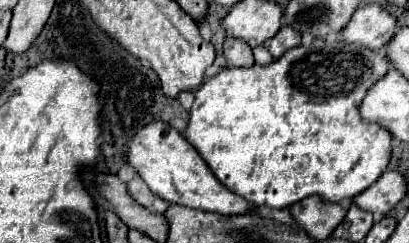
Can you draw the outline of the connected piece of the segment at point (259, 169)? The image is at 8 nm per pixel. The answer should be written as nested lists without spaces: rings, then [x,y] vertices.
[[[315,39],[311,43],[311,49],[305,45],[293,47],[289,51],[285,51],[283,57],[275,59],[269,65],[253,65],[253,67],[227,67],[221,73],[217,73],[213,79],[209,79],[207,83],[203,83],[197,91],[195,91],[195,103],[191,107],[189,113],[189,123],[185,129],[185,137],[187,141],[201,153],[201,157],[205,159],[205,163],[209,165],[209,169],[215,173],[215,177],[233,193],[245,197],[249,203],[261,207],[273,207],[273,209],[283,209],[283,207],[291,207],[293,203],[309,197],[309,195],[321,195],[327,201],[333,203],[341,203],[341,201],[351,201],[353,197],[357,197],[359,193],[363,193],[367,187],[371,187],[381,173],[385,171],[385,167],[389,165],[391,159],[391,133],[377,125],[377,123],[365,123],[359,115],[359,105],[363,101],[363,97],[367,95],[367,91],[387,75],[389,71],[389,59],[385,55],[379,55],[377,51],[371,51],[363,45],[353,45],[353,43],[343,43],[337,39]]]

